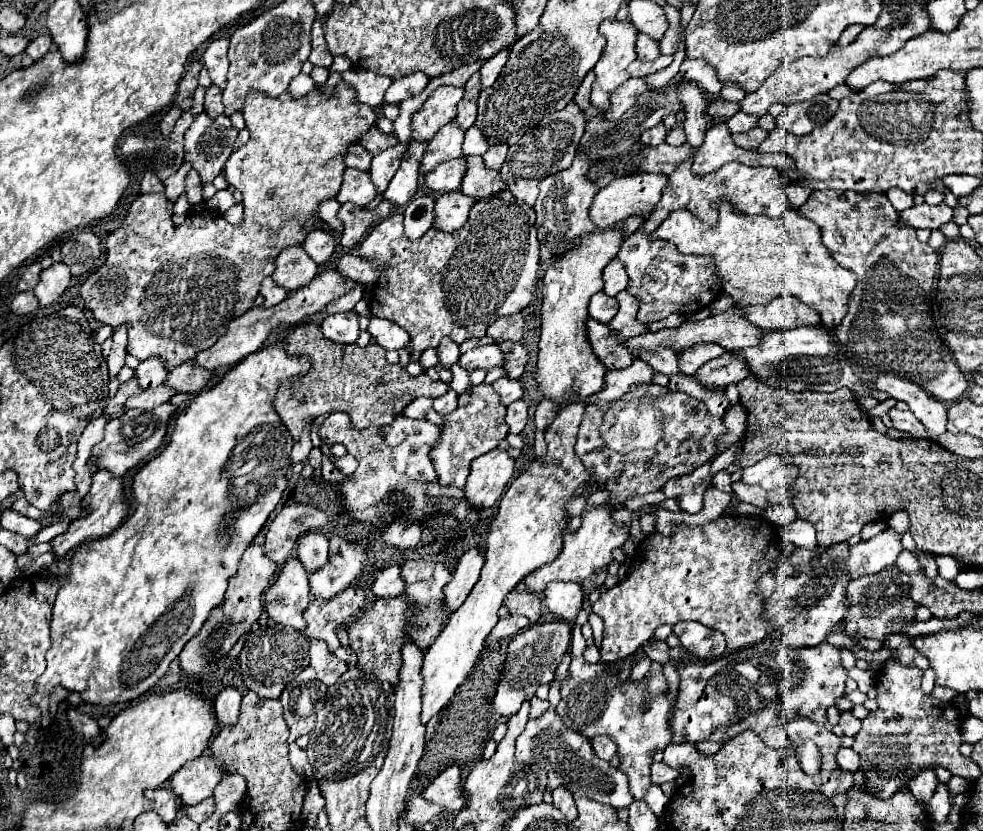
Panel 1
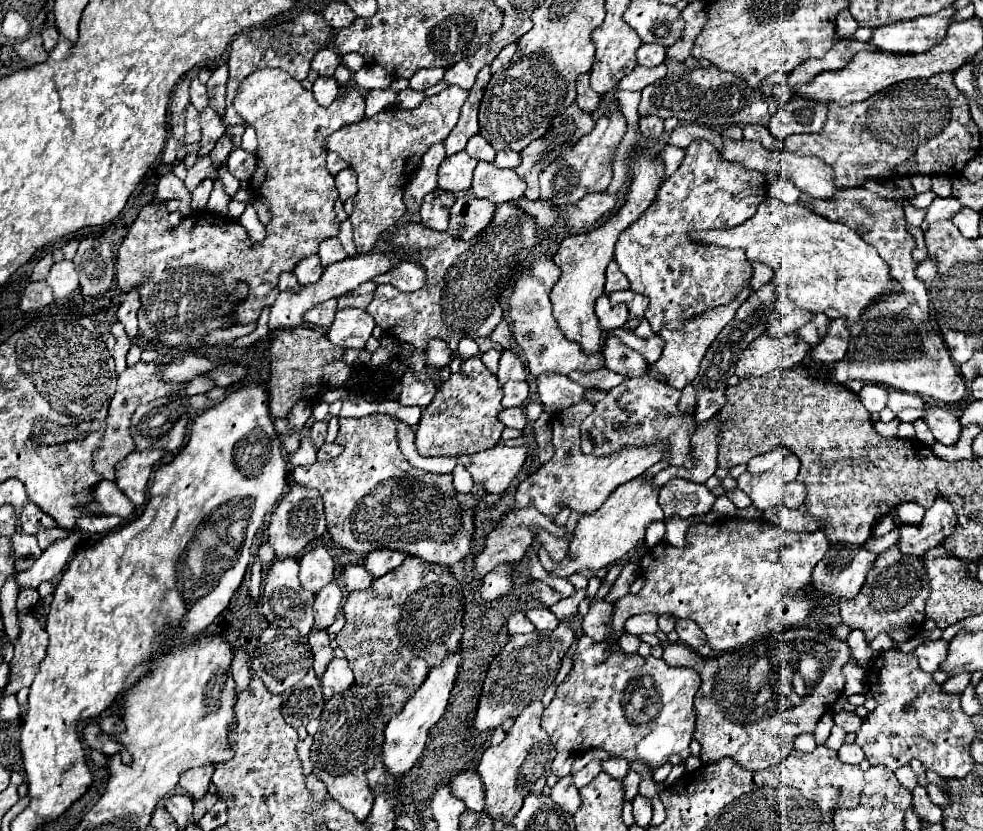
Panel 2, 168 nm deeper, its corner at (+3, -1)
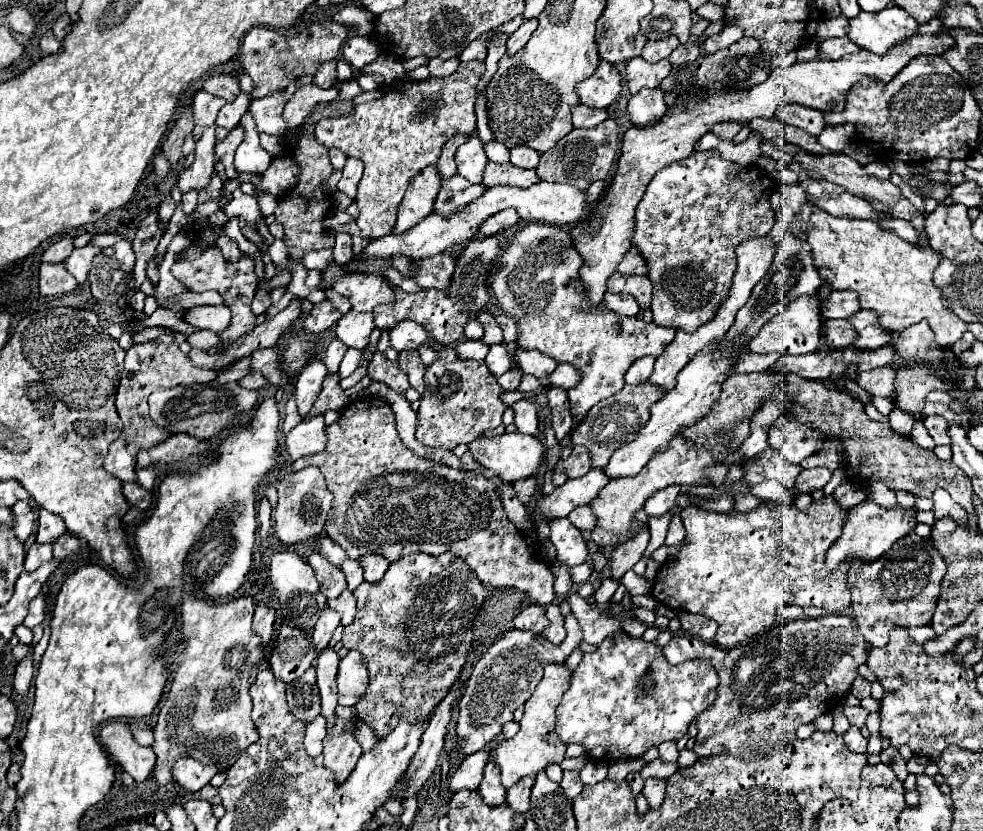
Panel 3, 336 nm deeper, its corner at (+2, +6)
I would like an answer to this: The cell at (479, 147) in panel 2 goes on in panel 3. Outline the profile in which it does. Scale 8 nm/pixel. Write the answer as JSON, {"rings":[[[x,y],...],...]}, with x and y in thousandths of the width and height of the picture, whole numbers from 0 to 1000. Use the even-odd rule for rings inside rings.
{"rings":[[[507,168],[494,171],[492,183],[494,183],[496,193],[501,193],[501,195],[517,195],[517,178]]]}

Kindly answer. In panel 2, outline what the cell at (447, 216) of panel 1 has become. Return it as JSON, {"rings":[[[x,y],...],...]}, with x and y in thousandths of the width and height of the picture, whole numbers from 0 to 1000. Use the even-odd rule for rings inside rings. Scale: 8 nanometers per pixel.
{"rings":[[[469,235],[459,249],[459,271],[455,280],[471,290],[481,288],[499,268],[504,249],[506,247],[495,239]]]}

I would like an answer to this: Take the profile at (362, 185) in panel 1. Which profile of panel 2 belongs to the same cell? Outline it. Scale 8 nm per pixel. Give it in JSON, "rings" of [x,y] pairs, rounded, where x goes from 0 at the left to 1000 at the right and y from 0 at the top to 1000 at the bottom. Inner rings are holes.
{"rings":[[[349,203],[341,213],[341,218],[343,218],[343,230],[345,230],[345,237],[349,244],[363,232],[363,211],[359,203]]]}

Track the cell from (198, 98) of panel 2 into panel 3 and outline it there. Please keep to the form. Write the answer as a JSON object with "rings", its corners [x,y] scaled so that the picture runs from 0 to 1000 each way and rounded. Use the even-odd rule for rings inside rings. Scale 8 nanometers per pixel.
{"rings":[[[216,89],[208,96],[205,101],[205,108],[216,113],[216,116],[222,116],[222,118],[228,118],[228,120],[236,120],[236,116],[244,108],[242,106],[242,99],[232,91],[232,89]]]}

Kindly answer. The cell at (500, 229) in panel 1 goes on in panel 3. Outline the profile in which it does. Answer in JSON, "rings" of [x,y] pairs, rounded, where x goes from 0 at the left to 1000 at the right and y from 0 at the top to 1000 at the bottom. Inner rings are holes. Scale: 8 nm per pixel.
{"rings":[[[503,282],[503,284],[496,284],[496,286],[480,286],[474,291],[472,301],[468,303],[468,308],[464,310],[464,320],[462,320],[462,330],[458,335],[458,344],[452,347],[452,349],[444,349],[444,347],[429,347],[425,351],[411,351],[407,349],[405,344],[401,344],[399,339],[395,339],[393,335],[393,342],[399,344],[401,349],[401,363],[397,366],[387,366],[383,368],[378,375],[380,375],[380,390],[387,395],[387,397],[397,397],[401,395],[405,387],[409,385],[419,385],[419,387],[425,387],[429,390],[431,395],[435,395],[437,404],[442,412],[446,412],[448,416],[462,416],[470,404],[472,404],[472,392],[478,383],[484,383],[488,375],[494,375],[498,371],[498,335],[503,332],[503,327],[509,323],[509,308],[513,303],[513,286],[515,282]]]}

